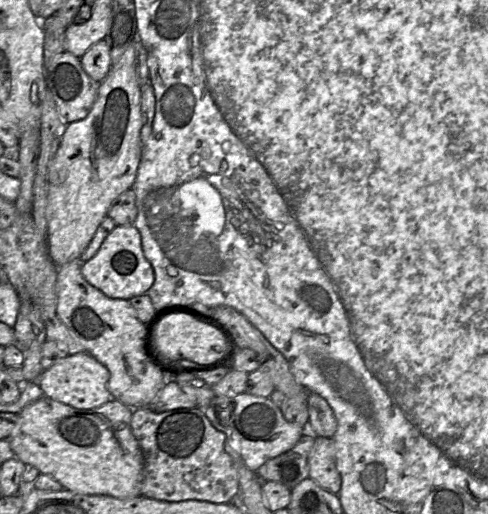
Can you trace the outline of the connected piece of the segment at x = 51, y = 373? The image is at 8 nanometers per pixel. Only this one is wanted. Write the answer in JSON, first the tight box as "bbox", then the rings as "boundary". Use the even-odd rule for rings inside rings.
{"bbox":[37,352,114,410],"boundary":[[[84,352],[69,354],[48,369],[43,370],[37,383],[44,396],[76,409],[88,410],[100,407],[114,399],[108,390],[109,378],[108,369],[90,354]]]}

